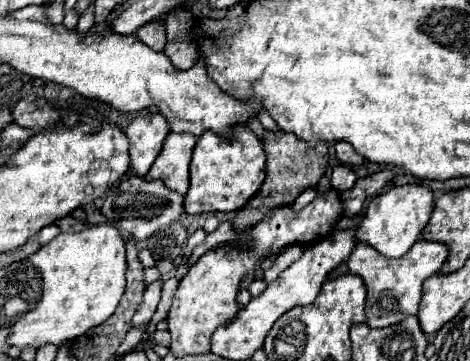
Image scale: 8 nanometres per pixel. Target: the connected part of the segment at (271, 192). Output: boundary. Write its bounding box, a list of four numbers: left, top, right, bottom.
[232,132,328,234]

